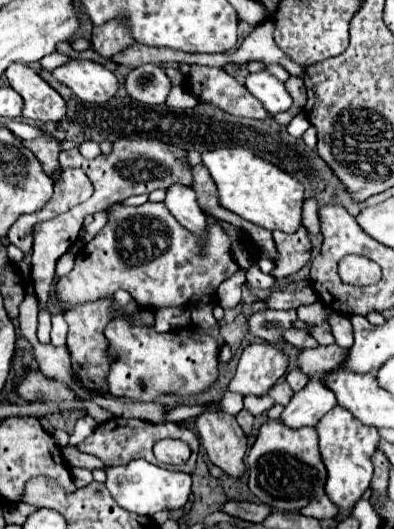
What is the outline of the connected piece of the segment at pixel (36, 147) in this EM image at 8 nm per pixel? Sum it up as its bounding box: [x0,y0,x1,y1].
[24,137,58,177]

